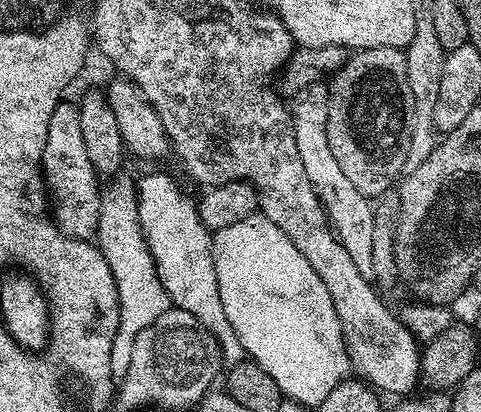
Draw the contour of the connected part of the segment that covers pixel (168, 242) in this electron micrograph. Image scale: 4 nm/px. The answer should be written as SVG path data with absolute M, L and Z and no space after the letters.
M147 174L138 179L137 193L139 223L170 305L191 312L212 334L219 343L224 363L244 361L241 340L237 340L237 332L233 332L233 324L229 324L229 316L225 316L225 308L221 304L217 272L213 268L212 235L199 219L198 205L190 202L165 174Z

